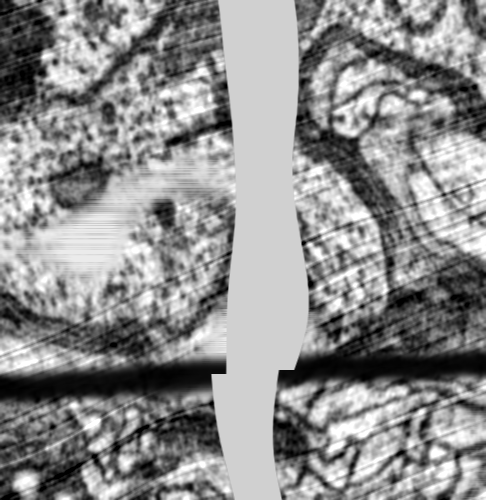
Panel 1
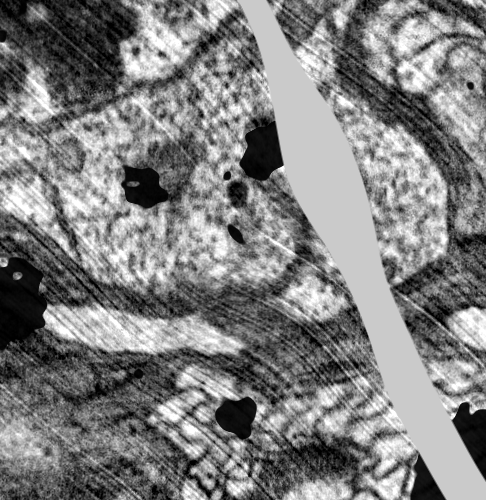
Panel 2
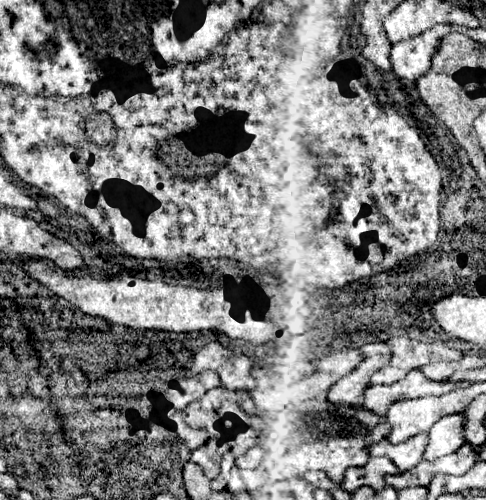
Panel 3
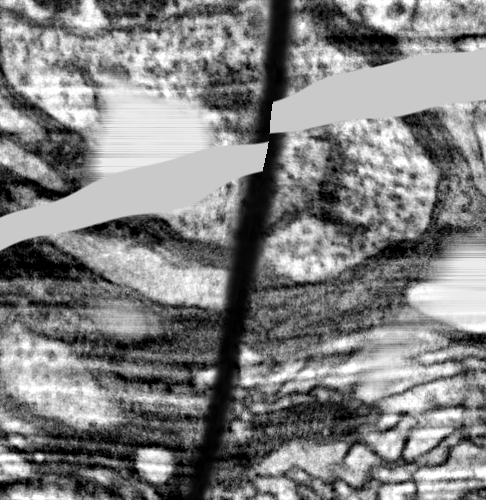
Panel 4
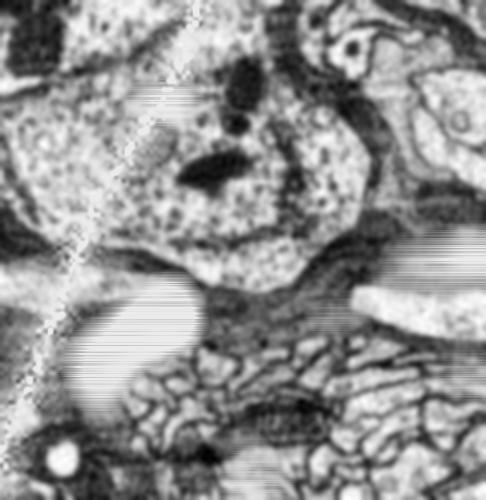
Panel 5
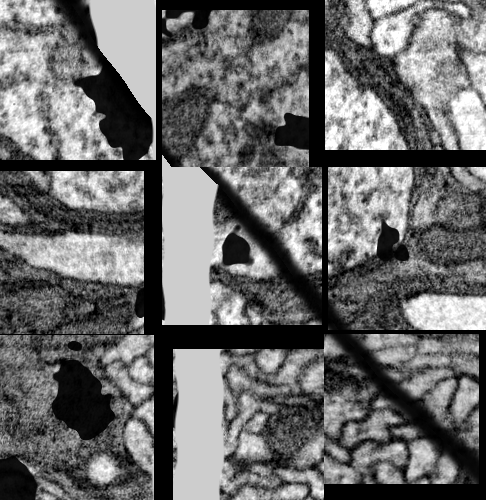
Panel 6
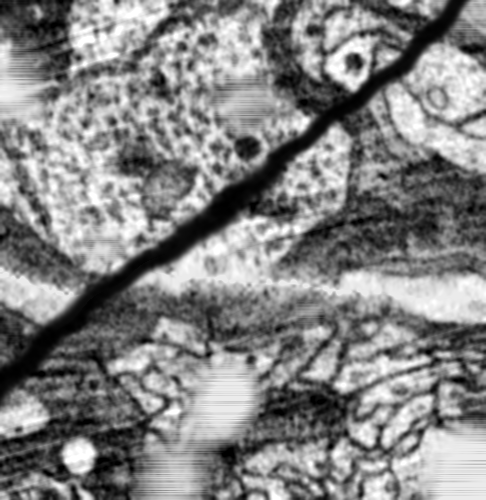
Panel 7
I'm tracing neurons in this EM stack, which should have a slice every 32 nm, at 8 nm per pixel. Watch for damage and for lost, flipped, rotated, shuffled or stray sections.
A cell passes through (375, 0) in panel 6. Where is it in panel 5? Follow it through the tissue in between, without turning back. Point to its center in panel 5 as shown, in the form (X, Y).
(362, 10)

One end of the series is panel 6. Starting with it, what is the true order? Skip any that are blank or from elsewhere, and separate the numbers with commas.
6, 3, 2, 1, 4, 7, 5

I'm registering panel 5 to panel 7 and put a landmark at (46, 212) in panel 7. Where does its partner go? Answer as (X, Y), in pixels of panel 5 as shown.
(31, 200)

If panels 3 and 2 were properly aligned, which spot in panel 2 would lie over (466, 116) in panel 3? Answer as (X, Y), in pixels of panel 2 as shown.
(472, 127)

